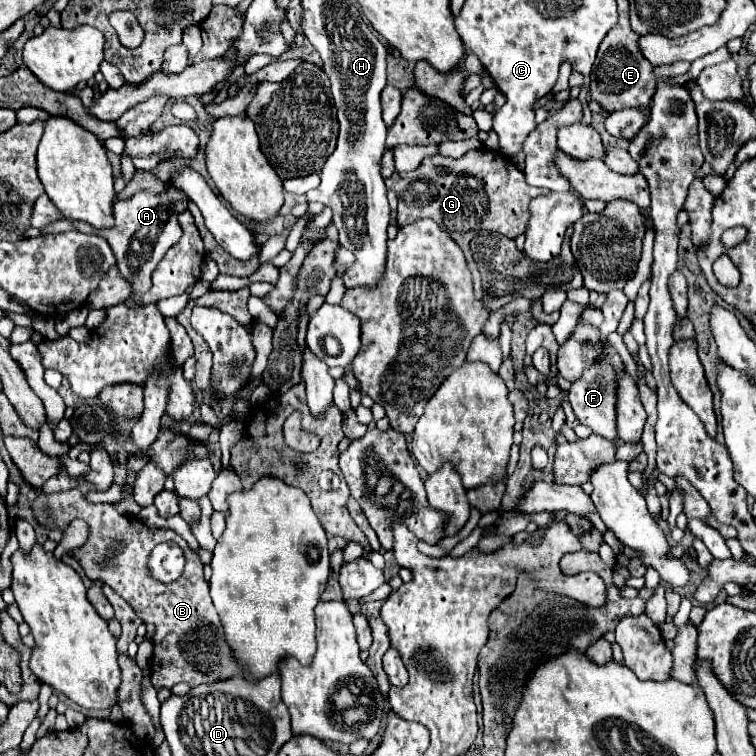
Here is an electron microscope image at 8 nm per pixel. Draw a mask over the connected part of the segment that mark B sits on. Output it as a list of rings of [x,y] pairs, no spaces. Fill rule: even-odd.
[[[78,490],[56,492],[56,494],[44,494],[42,492],[34,502],[36,502],[36,504],[32,504],[34,506],[34,516],[48,530],[52,530],[52,528],[64,530],[68,526],[70,518],[82,518],[88,524],[90,534],[88,534],[86,544],[72,550],[70,554],[74,554],[74,558],[80,560],[80,564],[86,570],[90,580],[98,578],[98,580],[106,582],[120,598],[124,598],[132,606],[132,610],[136,612],[136,616],[140,620],[144,620],[146,624],[156,626],[154,636],[152,636],[154,652],[152,652],[152,664],[150,664],[150,680],[152,680],[152,686],[156,690],[162,690],[162,688],[170,690],[174,684],[180,684],[180,682],[186,682],[190,686],[200,686],[200,684],[212,684],[212,682],[218,682],[218,680],[228,680],[232,676],[244,676],[242,666],[234,660],[234,652],[232,652],[230,644],[226,642],[222,622],[220,622],[218,612],[216,612],[216,608],[212,604],[212,598],[208,594],[208,584],[206,584],[204,574],[202,574],[202,562],[200,562],[198,554],[194,554],[188,548],[188,544],[184,542],[182,536],[178,536],[176,532],[166,530],[166,528],[146,528],[146,526],[142,526],[142,522],[136,516],[122,516],[110,504],[88,504]],[[168,540],[182,546],[184,556],[186,556],[186,568],[184,568],[184,572],[178,580],[174,580],[170,584],[158,584],[158,582],[154,582],[146,576],[144,566],[146,566],[146,558],[148,558],[150,550],[156,544],[168,542]],[[114,544],[120,544],[120,552],[116,552],[116,556],[110,560],[108,554],[110,554],[110,548]]]

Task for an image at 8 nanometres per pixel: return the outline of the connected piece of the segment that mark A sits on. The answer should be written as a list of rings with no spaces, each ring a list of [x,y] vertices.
[[[168,188],[166,196],[150,196],[144,192],[134,194],[130,200],[114,200],[114,226],[112,228],[102,228],[96,230],[86,222],[76,222],[70,218],[58,220],[58,224],[50,224],[50,228],[44,228],[42,232],[46,234],[58,234],[66,230],[80,230],[84,234],[100,234],[108,240],[116,260],[118,260],[118,272],[120,276],[130,284],[132,294],[142,296],[150,286],[152,286],[152,272],[156,264],[162,260],[166,250],[178,242],[182,236],[182,228],[178,224],[178,212],[184,210],[184,202],[188,200],[182,196],[182,192]]]

